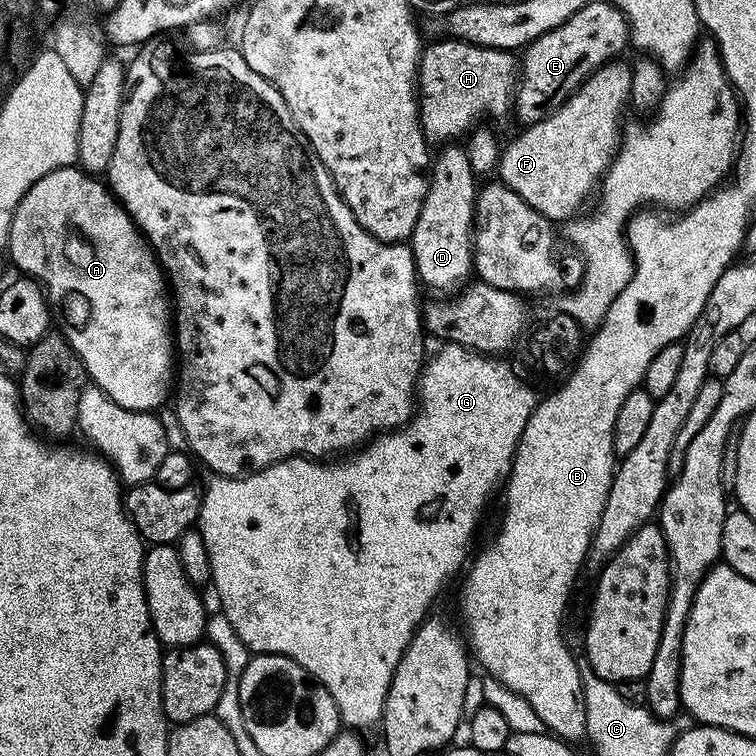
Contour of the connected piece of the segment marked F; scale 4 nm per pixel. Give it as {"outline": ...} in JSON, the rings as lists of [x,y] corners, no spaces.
{"outline":[[[609,61],[593,72],[580,85],[579,90],[568,97],[562,107],[522,131],[507,147],[501,149],[497,164],[499,181],[514,190],[528,206],[553,222],[567,221],[580,211],[586,197],[597,189],[603,175],[616,155],[622,136],[622,108],[627,106],[632,95],[632,70],[622,61]]]}

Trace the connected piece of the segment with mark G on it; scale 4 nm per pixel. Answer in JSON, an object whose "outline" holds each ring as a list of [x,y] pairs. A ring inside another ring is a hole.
{"outline":[[[445,343],[444,349],[436,357],[429,359],[422,369],[418,381],[418,420],[416,436],[424,443],[426,451],[432,455],[432,464],[408,440],[408,428],[397,427],[389,436],[377,435],[369,439],[359,449],[353,460],[345,464],[320,464],[319,459],[306,456],[290,456],[287,460],[278,460],[274,464],[265,464],[259,470],[249,471],[238,476],[216,476],[208,484],[208,490],[202,494],[198,531],[205,540],[209,552],[211,587],[216,587],[216,596],[220,599],[219,611],[233,626],[233,633],[253,653],[273,652],[279,656],[289,656],[295,664],[301,664],[308,675],[318,684],[322,684],[334,698],[340,711],[340,719],[349,729],[368,728],[384,715],[384,703],[390,682],[396,673],[402,654],[408,649],[412,635],[424,623],[429,615],[428,607],[432,599],[440,592],[444,584],[444,548],[442,544],[468,544],[476,532],[476,523],[480,520],[480,511],[484,503],[492,496],[496,487],[505,483],[512,471],[512,462],[520,436],[528,425],[532,411],[538,403],[538,393],[529,391],[528,385],[516,376],[511,363],[503,364],[500,358],[493,358],[483,352],[475,352],[460,344]],[[438,516],[438,532],[432,533]]]}

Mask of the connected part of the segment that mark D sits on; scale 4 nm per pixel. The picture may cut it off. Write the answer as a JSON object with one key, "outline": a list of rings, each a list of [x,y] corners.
{"outline":[[[444,146],[437,152],[440,153],[437,156],[435,153],[430,164],[428,193],[412,231],[410,247],[412,257],[416,260],[416,274],[421,285],[429,284],[432,288],[456,290],[469,279],[467,276],[471,277],[474,272],[472,233],[478,177],[471,169],[470,158],[463,147]]]}

